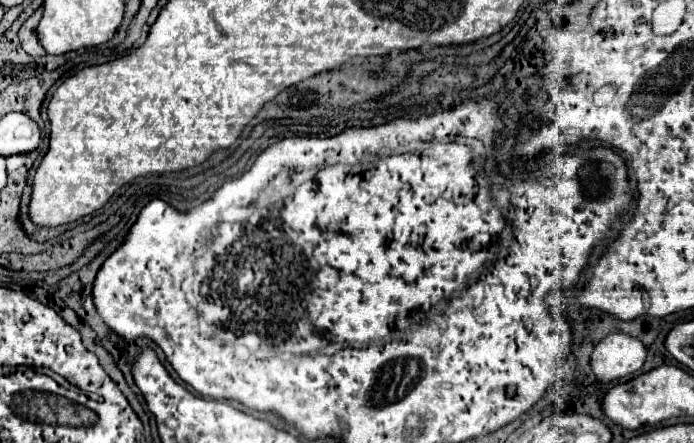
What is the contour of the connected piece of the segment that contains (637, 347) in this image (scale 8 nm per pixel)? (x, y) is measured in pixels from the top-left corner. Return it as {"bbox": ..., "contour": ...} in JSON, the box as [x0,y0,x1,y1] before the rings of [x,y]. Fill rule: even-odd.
{"bbox":[590,332,646,382],"contour":[[[616,332],[596,344],[590,366],[600,382],[610,382],[638,372],[644,360],[646,346],[630,334]]]}

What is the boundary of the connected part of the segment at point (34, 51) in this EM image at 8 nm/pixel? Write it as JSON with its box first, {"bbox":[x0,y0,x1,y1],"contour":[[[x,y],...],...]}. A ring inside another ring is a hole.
{"bbox":[18,10,46,56],"contour":[[[36,10],[36,12],[22,24],[22,28],[20,28],[20,32],[18,32],[18,38],[20,38],[22,48],[24,48],[28,54],[32,54],[32,56],[44,56],[44,54],[46,54],[44,48],[40,46],[38,38],[36,38],[36,26],[38,26],[38,22],[40,22],[40,16],[42,16],[42,10]]]}

